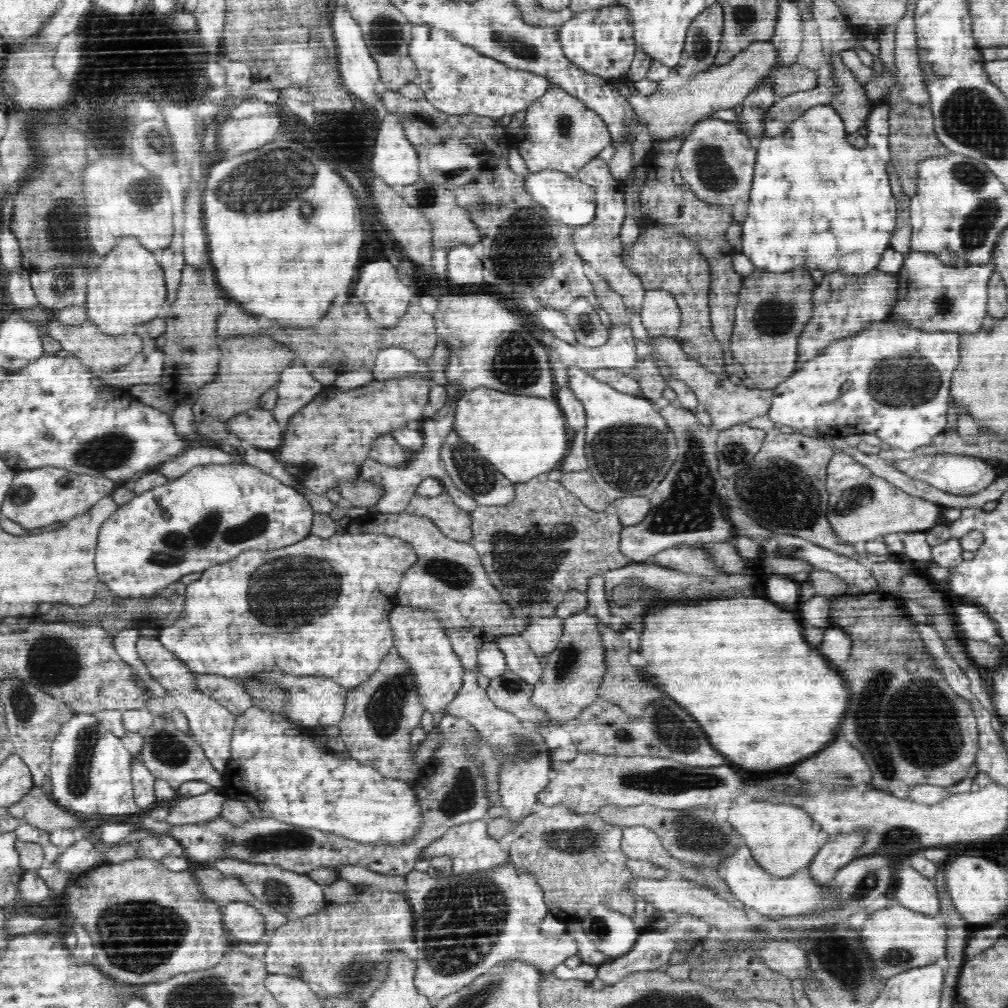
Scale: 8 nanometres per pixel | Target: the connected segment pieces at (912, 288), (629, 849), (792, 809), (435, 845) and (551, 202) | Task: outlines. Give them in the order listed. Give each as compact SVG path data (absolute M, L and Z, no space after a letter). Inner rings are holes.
M910 251L902 268L895 273L899 277L899 300L891 313L927 332L976 333L987 313L988 283L995 268L994 256L983 265L968 262L955 266L936 253Z
M646 826L626 827L622 845L623 851L627 853L630 859L648 860L657 866L666 868L675 877L682 876L702 887L707 886L706 879L697 873L697 870L688 867L684 861L673 858L662 845L661 839Z
M735 802L728 815L729 824L743 837L755 861L772 876L789 877L797 871L807 870L821 848L821 827L796 805Z
M482 821L468 822L450 828L439 840L429 844L422 852L425 857L422 860L432 860L432 858L446 855L450 856L453 861L452 875L485 872L488 869L493 869L494 866L500 866L509 857L510 852L502 850L498 843L499 841L488 837L487 824Z
M540 169L525 177L525 189L538 204L546 207L548 215L556 221L562 221L570 228L588 224L596 212L593 188L571 177L560 169Z

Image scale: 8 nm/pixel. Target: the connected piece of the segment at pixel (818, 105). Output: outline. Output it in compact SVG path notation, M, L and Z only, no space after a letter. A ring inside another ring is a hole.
M825 54L824 64L818 70L817 80L818 86L811 91L798 92L784 98L778 98L766 112L765 120L763 121L762 136L763 138L756 141L756 162L753 181L751 184L749 207L747 216L742 225L743 236L741 240L740 252L748 256L756 269L766 269L768 273L788 273L792 268L802 264L820 264L820 268L838 268L836 271L842 271L852 275L862 276L872 269L876 269L876 265L891 241L892 233L896 228L897 210L896 199L892 195L890 180L886 173L886 166L891 162L891 152L889 149L889 115L890 105L887 102L875 103L874 107L869 112L867 145L865 148L858 149L850 145L846 141L847 132L845 131L843 121L839 116L839 112L832 108L831 100L837 93L837 84L833 83L831 54Z

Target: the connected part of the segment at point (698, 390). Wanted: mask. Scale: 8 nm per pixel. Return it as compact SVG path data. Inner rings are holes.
M650 336L650 347L654 351L656 361L666 364L669 374L688 385L695 393L699 404L705 406L705 410L711 416L711 427L714 433L735 424L747 423L755 416L768 414L773 398L772 389L757 390L756 388L747 388L743 384L734 386L728 377L714 374L705 366L697 364L694 360L687 359L676 339Z

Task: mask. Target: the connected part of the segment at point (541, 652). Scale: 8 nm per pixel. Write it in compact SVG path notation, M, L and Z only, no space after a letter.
M540 617L530 622L520 633L538 657L549 655L560 642L563 618Z

